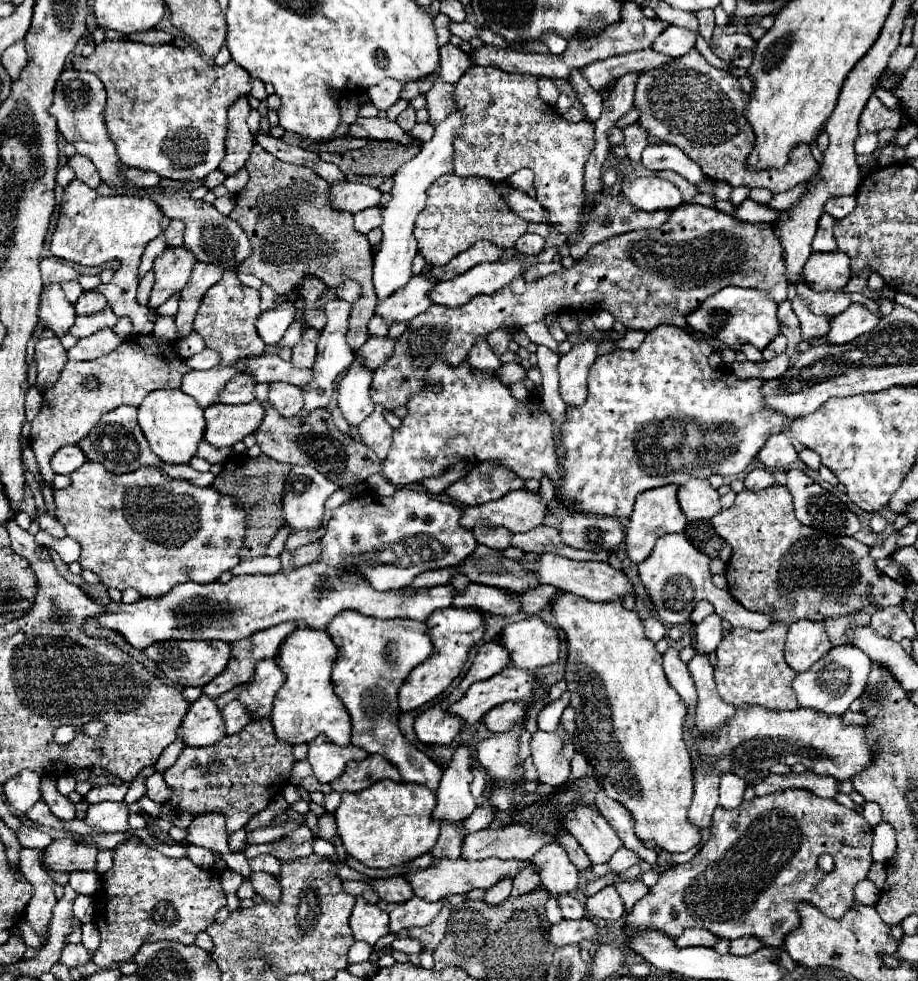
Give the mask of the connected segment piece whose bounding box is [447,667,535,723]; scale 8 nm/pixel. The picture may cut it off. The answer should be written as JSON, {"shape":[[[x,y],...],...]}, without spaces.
{"shape":[[[507,667],[503,673],[473,683],[461,701],[453,703],[447,711],[465,723],[477,723],[483,719],[491,707],[505,701],[525,701],[529,703],[535,695],[535,673],[519,667]]]}

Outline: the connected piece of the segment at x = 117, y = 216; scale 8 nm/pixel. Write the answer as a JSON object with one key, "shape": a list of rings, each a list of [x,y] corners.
{"shape":[[[73,179],[65,187],[63,197],[65,199],[61,203],[59,221],[49,243],[51,253],[59,259],[73,261],[79,265],[103,265],[111,259],[119,259],[121,266],[113,275],[113,279],[107,285],[99,285],[97,291],[101,291],[107,297],[115,315],[131,317],[135,333],[151,333],[155,319],[152,319],[147,306],[137,303],[136,292],[143,249],[151,239],[155,239],[161,233],[161,209],[149,197],[103,197],[79,179]]]}

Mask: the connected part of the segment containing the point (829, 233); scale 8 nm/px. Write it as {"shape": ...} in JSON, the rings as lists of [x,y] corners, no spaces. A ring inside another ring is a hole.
{"shape":[[[823,213],[817,225],[817,233],[813,237],[813,251],[837,251],[837,243],[835,243],[835,219],[829,213]]]}

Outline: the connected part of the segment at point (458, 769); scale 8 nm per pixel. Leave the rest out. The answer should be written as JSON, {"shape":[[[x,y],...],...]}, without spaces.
{"shape":[[[459,745],[453,753],[453,759],[449,761],[447,769],[443,769],[443,779],[437,789],[437,805],[433,811],[435,819],[441,821],[465,821],[473,809],[477,807],[473,795],[471,795],[471,781],[473,781],[473,755],[469,745]]]}

